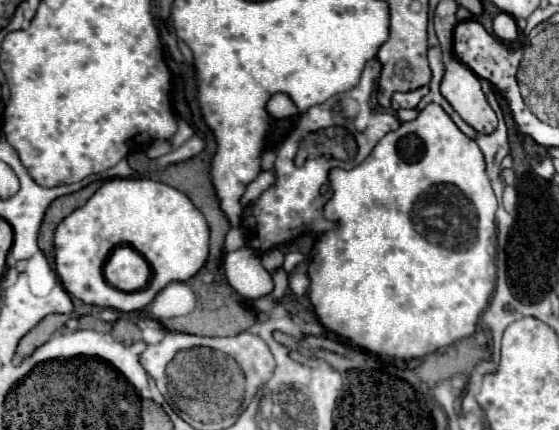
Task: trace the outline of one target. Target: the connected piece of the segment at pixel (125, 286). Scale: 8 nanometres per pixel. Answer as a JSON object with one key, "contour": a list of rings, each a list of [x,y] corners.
{"contour":[[[119,245],[107,257],[103,277],[121,291],[139,291],[147,285],[151,269],[147,261],[129,245]]]}

